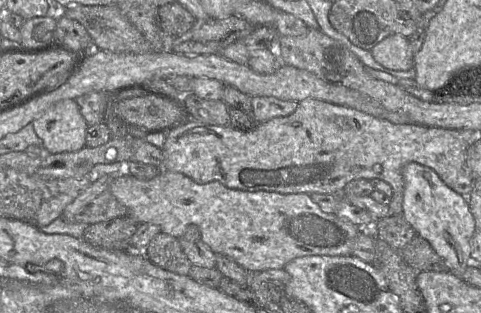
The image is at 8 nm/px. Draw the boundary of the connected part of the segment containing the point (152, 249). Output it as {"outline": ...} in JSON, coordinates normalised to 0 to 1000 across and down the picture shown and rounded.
{"outline":[[[343,744],[324,751],[297,805],[320,843],[366,875],[389,882],[401,847],[380,805],[372,764]]]}

